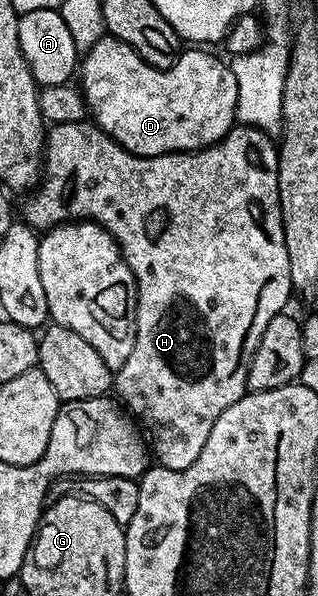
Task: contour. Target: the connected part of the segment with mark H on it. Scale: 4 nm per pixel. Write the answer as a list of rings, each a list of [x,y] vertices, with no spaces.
[[[93,122],[56,124],[46,133],[42,175],[22,204],[21,219],[35,230],[49,230],[57,224],[70,221],[92,220],[104,230],[108,230],[108,234],[112,234],[112,238],[118,243],[124,262],[134,275],[138,297],[136,298],[136,342],[132,346],[132,354],[128,354],[128,362],[124,362],[124,366],[120,366],[114,372],[112,388],[115,393],[118,391],[117,399],[121,401],[131,417],[139,421],[146,420],[145,431],[148,433],[148,444],[152,449],[153,459],[155,456],[158,459],[155,461],[168,470],[179,472],[192,466],[192,462],[200,458],[200,450],[204,450],[204,442],[208,442],[208,434],[212,434],[214,420],[220,418],[220,414],[224,414],[228,406],[232,406],[246,395],[248,391],[246,379],[252,354],[256,354],[256,346],[260,346],[260,338],[264,338],[264,330],[268,330],[268,322],[272,322],[272,318],[283,315],[285,308],[282,307],[289,302],[292,295],[288,270],[288,246],[284,246],[282,207],[278,197],[278,148],[275,141],[273,144],[269,140],[270,138],[258,128],[235,126],[224,139],[213,144],[211,148],[200,148],[196,152],[169,152],[163,156],[137,156],[117,144],[107,132],[102,131]]]

